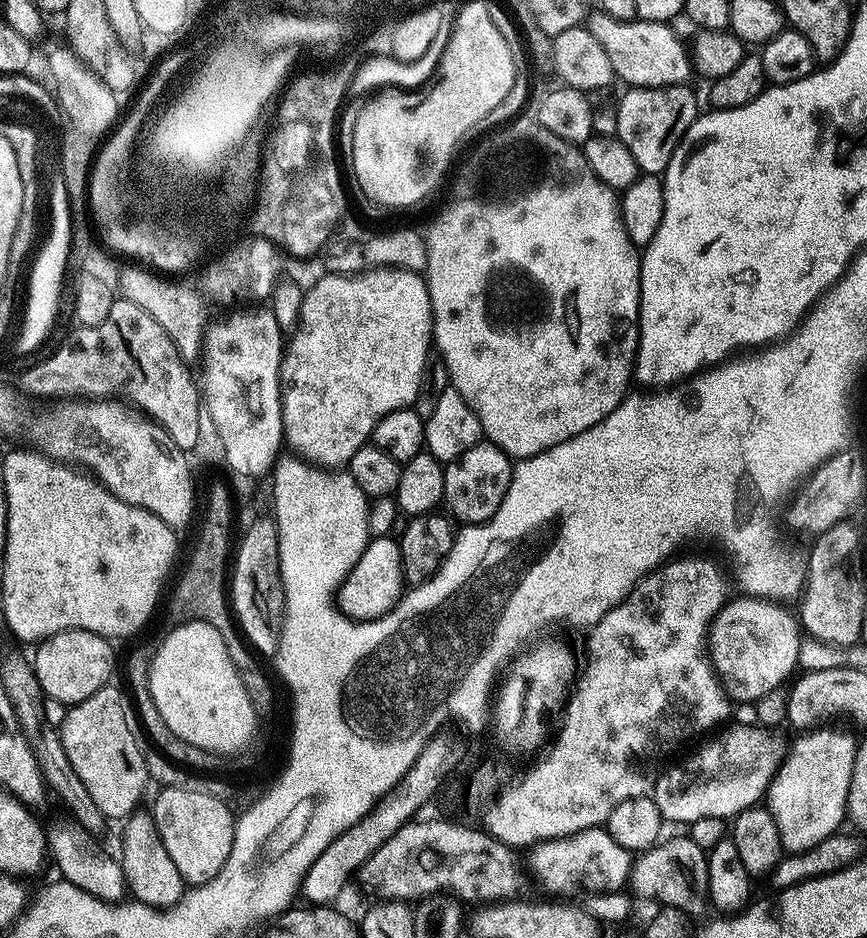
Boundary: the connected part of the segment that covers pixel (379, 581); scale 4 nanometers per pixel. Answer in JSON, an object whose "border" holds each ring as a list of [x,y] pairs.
{"border":[[[391,535],[377,536],[365,543],[363,552],[356,557],[356,564],[350,570],[350,574],[340,582],[340,590],[336,593],[334,600],[341,612],[352,620],[365,621],[376,620],[395,608],[402,593],[405,591],[404,571],[400,565],[400,546]]]}

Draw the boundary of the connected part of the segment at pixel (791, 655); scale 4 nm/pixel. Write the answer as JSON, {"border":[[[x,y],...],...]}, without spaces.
{"border":[[[740,594],[740,597],[729,599],[728,603],[724,605],[724,609],[716,616],[716,620],[712,623],[710,629],[710,655],[712,663],[715,664],[719,675],[722,677],[723,683],[726,685],[727,691],[731,693],[737,701],[748,700],[748,702],[755,702],[758,698],[762,698],[762,694],[770,694],[770,690],[781,687],[785,682],[784,679],[791,674],[792,671],[797,671],[800,662],[800,645],[802,643],[802,625],[795,615],[792,616],[783,608],[783,603],[777,602],[772,598],[765,598],[762,596],[749,596],[747,594]]]}

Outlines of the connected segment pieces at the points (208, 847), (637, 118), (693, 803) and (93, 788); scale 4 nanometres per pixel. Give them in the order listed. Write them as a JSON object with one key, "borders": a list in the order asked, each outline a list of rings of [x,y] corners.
{"borders":[[[[161,787],[156,801],[152,804],[150,815],[156,824],[158,834],[170,854],[178,874],[189,885],[195,886],[210,882],[222,870],[234,842],[236,816],[227,808],[225,801],[211,794],[180,789],[178,787]]],[[[671,84],[665,88],[629,87],[620,105],[615,106],[615,138],[623,142],[630,154],[634,154],[634,162],[638,162],[641,173],[663,174],[678,142],[696,121],[696,96],[690,89],[688,84]]],[[[740,724],[725,736],[713,735],[693,756],[661,771],[654,799],[665,821],[690,826],[698,818],[734,818],[765,799],[782,756],[772,749],[773,733],[763,726],[755,727]]],[[[109,682],[99,688],[90,698],[71,705],[66,718],[59,726],[60,741],[74,766],[74,774],[82,778],[82,786],[90,790],[94,806],[102,810],[109,820],[123,821],[133,815],[144,796],[144,787],[150,784],[147,764],[144,761],[145,749],[140,749],[128,712],[124,709],[124,696]]]]}

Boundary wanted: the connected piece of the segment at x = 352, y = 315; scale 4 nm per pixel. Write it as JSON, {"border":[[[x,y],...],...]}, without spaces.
{"border":[[[374,268],[359,274],[324,274],[324,277],[317,282],[311,289],[310,287],[305,291],[304,301],[300,307],[300,327],[291,335],[287,341],[286,351],[283,360],[280,361],[280,375],[278,377],[279,383],[284,383],[284,393],[279,393],[278,399],[282,402],[282,418],[284,419],[284,439],[290,445],[293,444],[295,451],[303,456],[303,459],[317,465],[317,466],[344,466],[348,461],[354,458],[354,454],[358,454],[358,450],[363,444],[369,443],[372,439],[372,432],[378,426],[380,417],[390,414],[399,408],[411,408],[416,403],[418,394],[420,393],[420,384],[424,380],[424,370],[430,363],[430,355],[434,348],[434,337],[432,334],[432,302],[430,294],[428,293],[428,281],[419,272],[407,272],[405,268]]]}

